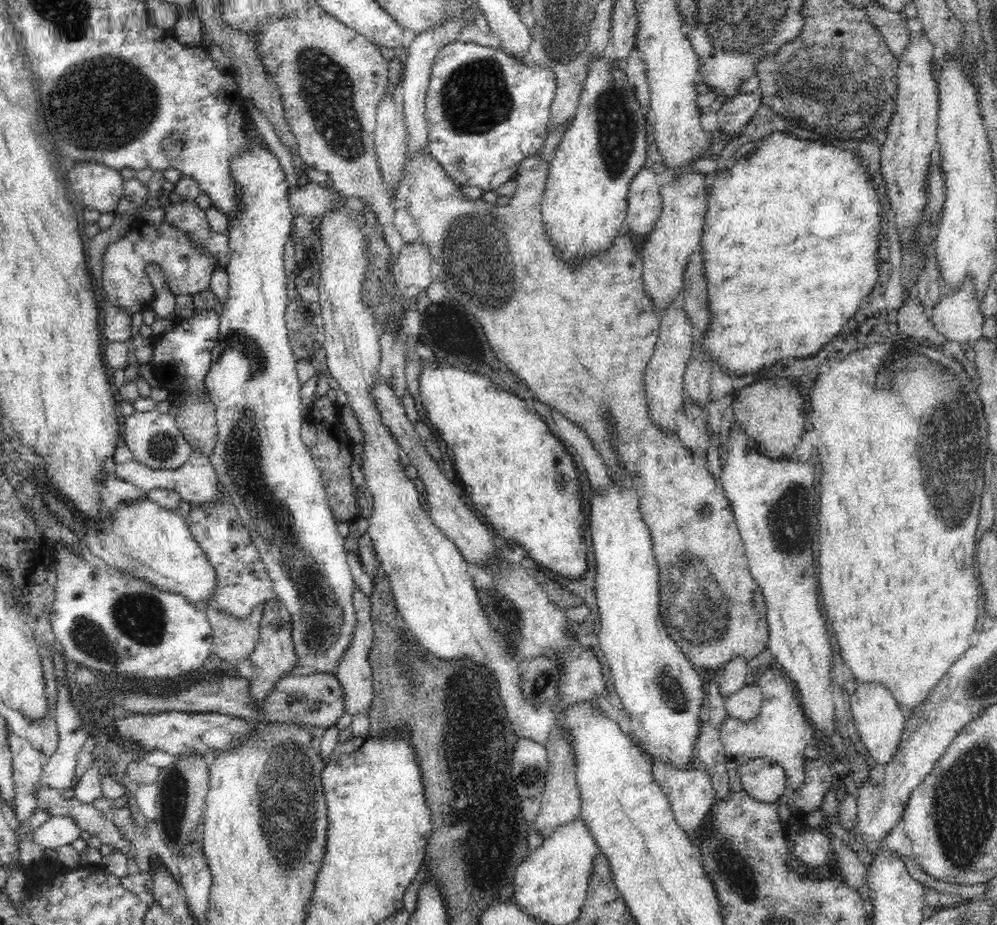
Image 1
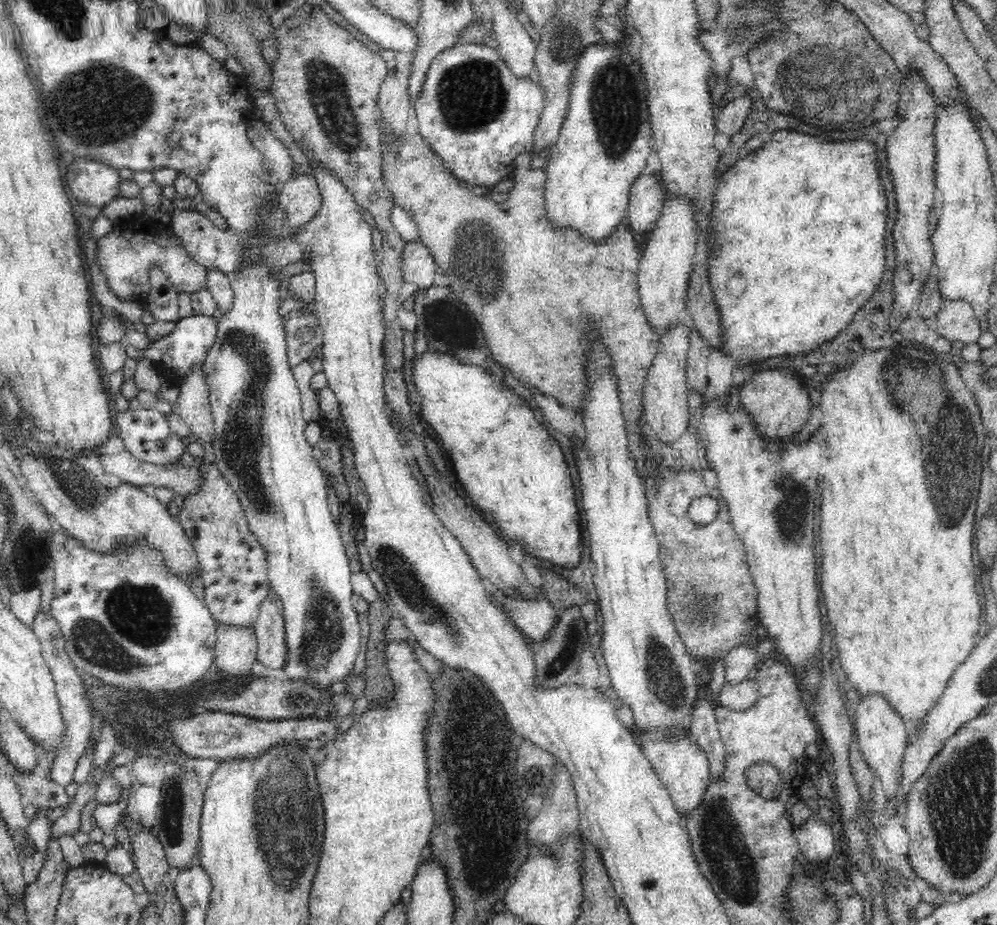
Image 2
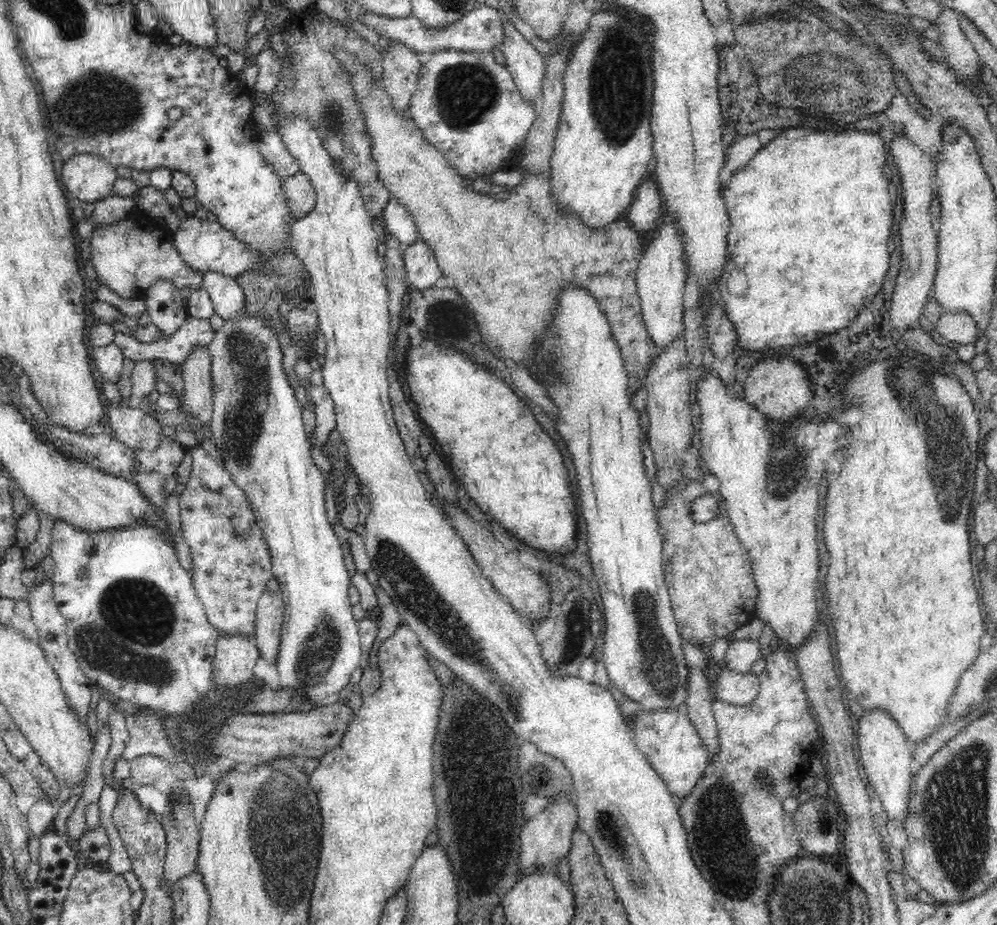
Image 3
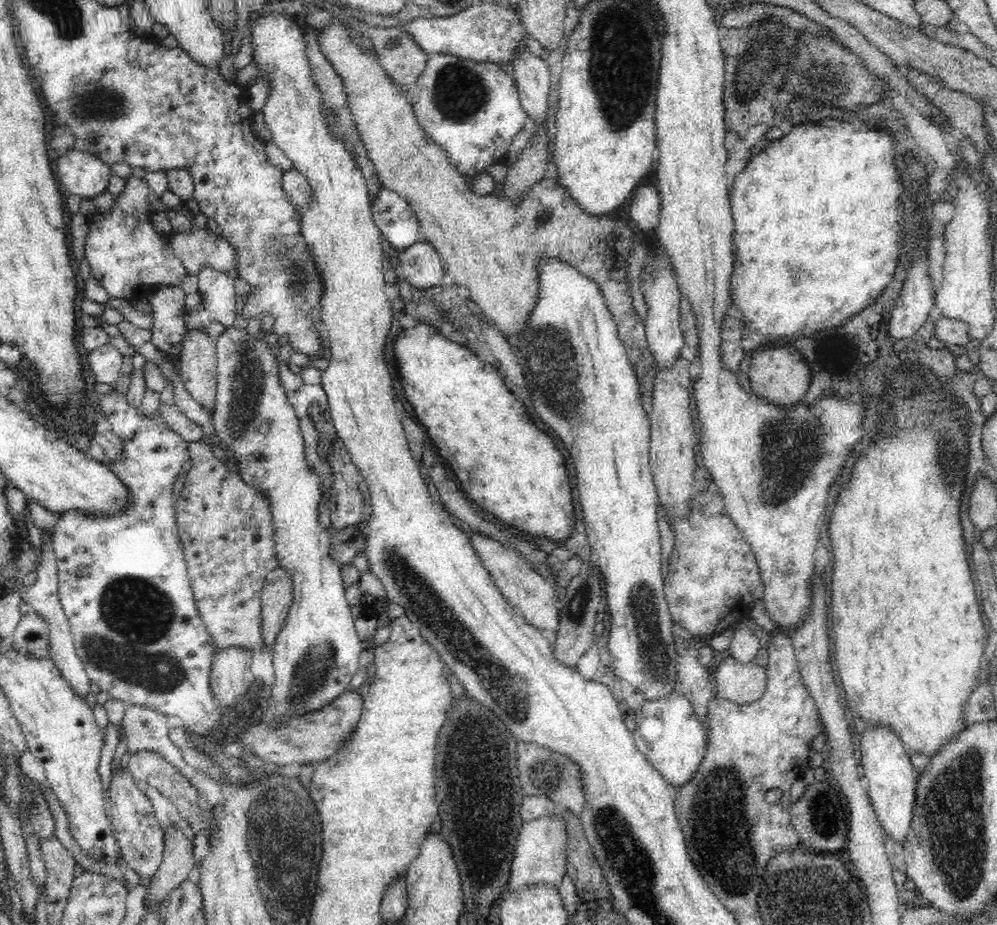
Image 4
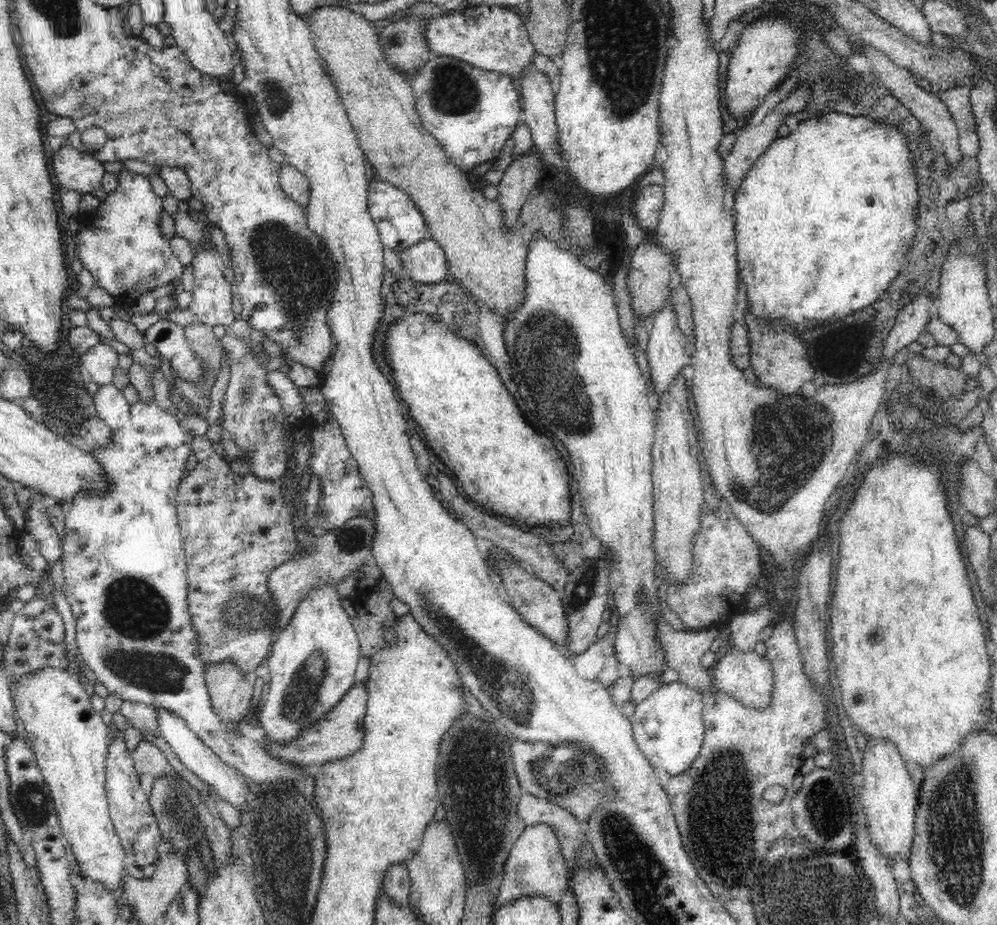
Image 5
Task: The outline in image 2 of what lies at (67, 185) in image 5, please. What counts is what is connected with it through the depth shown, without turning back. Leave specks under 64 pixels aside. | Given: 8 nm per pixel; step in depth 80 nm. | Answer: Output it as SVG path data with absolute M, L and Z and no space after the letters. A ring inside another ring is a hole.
M78 157L66 167L67 182L81 204L102 208L119 195L122 178L117 169Z

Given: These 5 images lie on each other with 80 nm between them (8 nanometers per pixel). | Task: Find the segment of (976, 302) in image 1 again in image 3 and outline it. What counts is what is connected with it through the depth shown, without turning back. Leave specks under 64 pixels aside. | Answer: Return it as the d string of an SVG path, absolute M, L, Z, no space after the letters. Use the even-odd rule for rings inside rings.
M950 312L940 315L940 320L934 328L942 338L958 345L967 345L978 338L978 327L976 321L969 315L969 312Z

